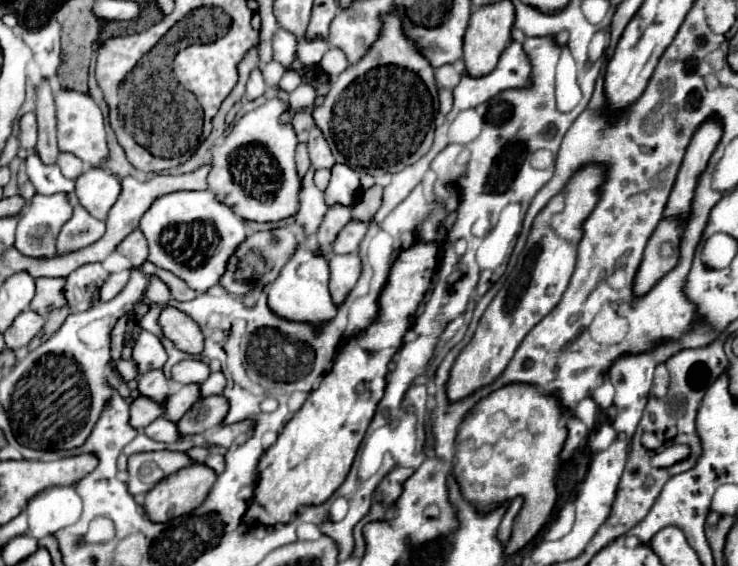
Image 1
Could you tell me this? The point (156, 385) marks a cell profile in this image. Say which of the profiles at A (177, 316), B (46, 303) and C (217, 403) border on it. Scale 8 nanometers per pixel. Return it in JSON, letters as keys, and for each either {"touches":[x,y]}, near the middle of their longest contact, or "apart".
{"A":"apart","B":"apart","C":"apart"}

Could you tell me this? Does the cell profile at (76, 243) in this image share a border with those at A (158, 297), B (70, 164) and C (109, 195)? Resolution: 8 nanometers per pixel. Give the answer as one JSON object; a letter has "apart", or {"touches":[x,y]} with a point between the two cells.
{"A":"apart","B":"apart","C":{"touches":[89,212]}}

